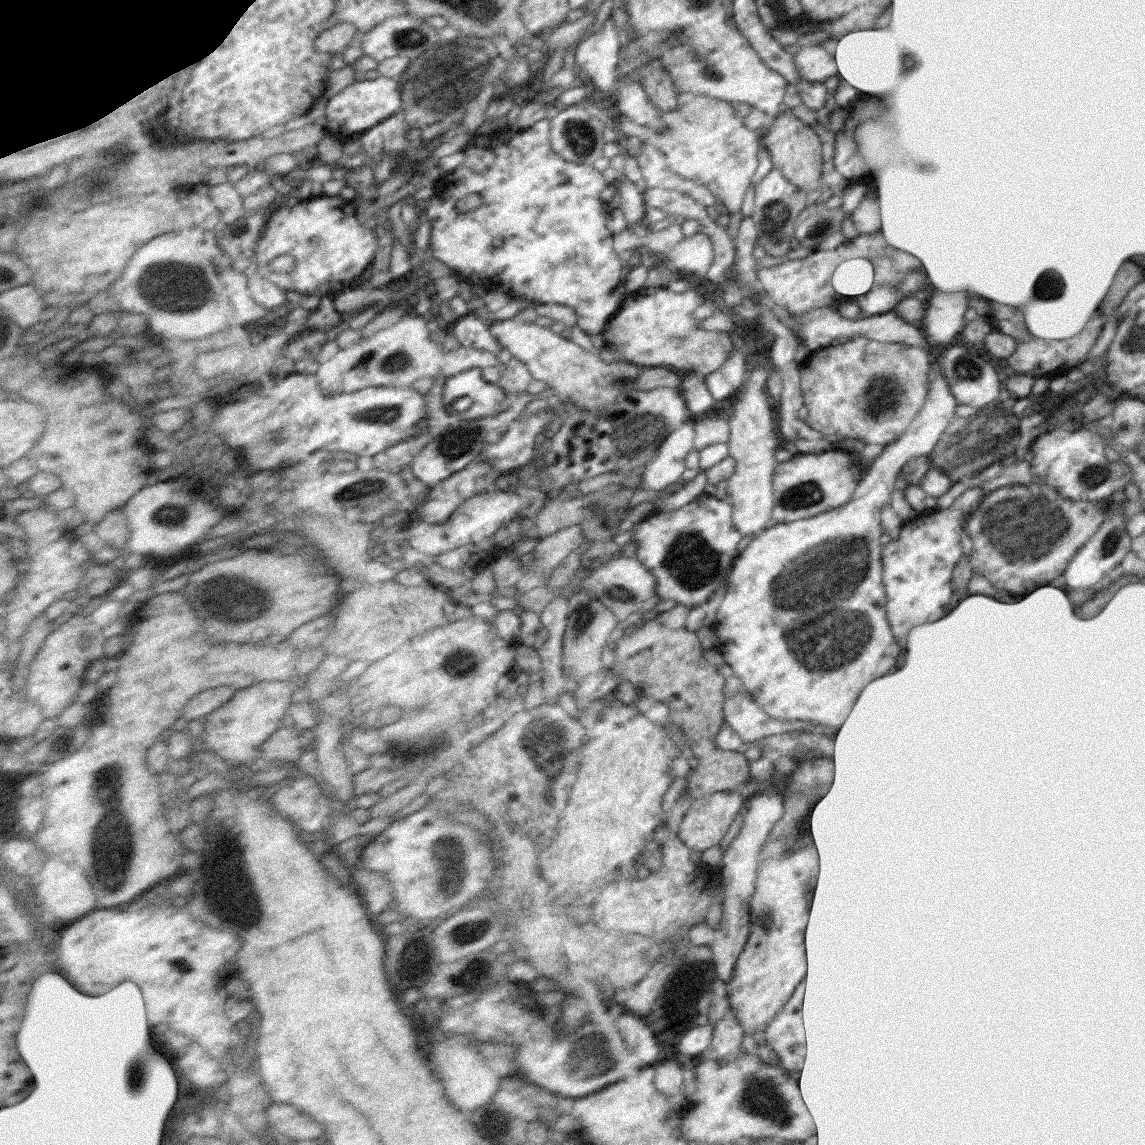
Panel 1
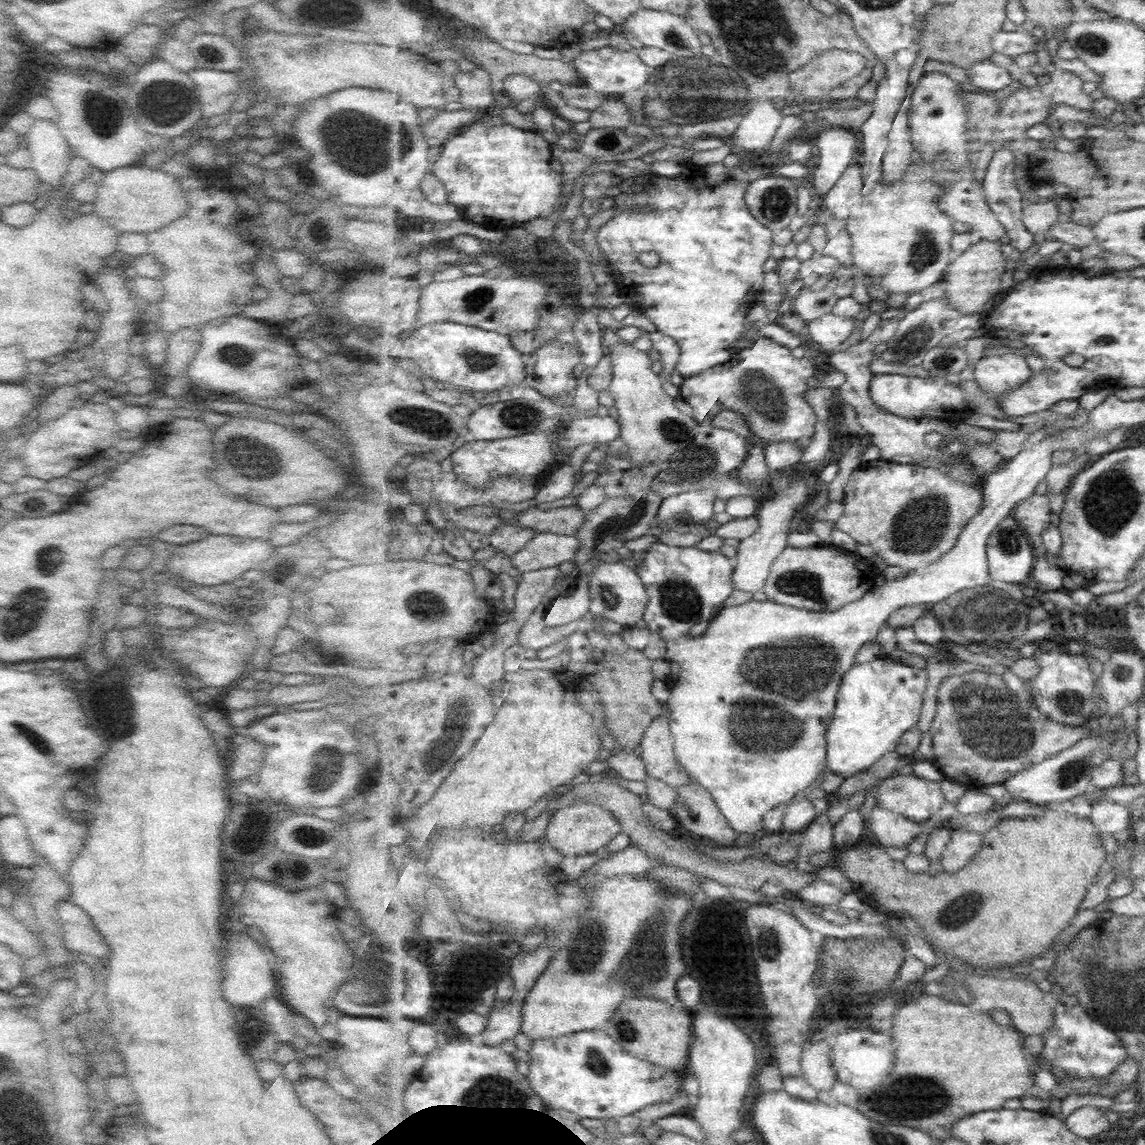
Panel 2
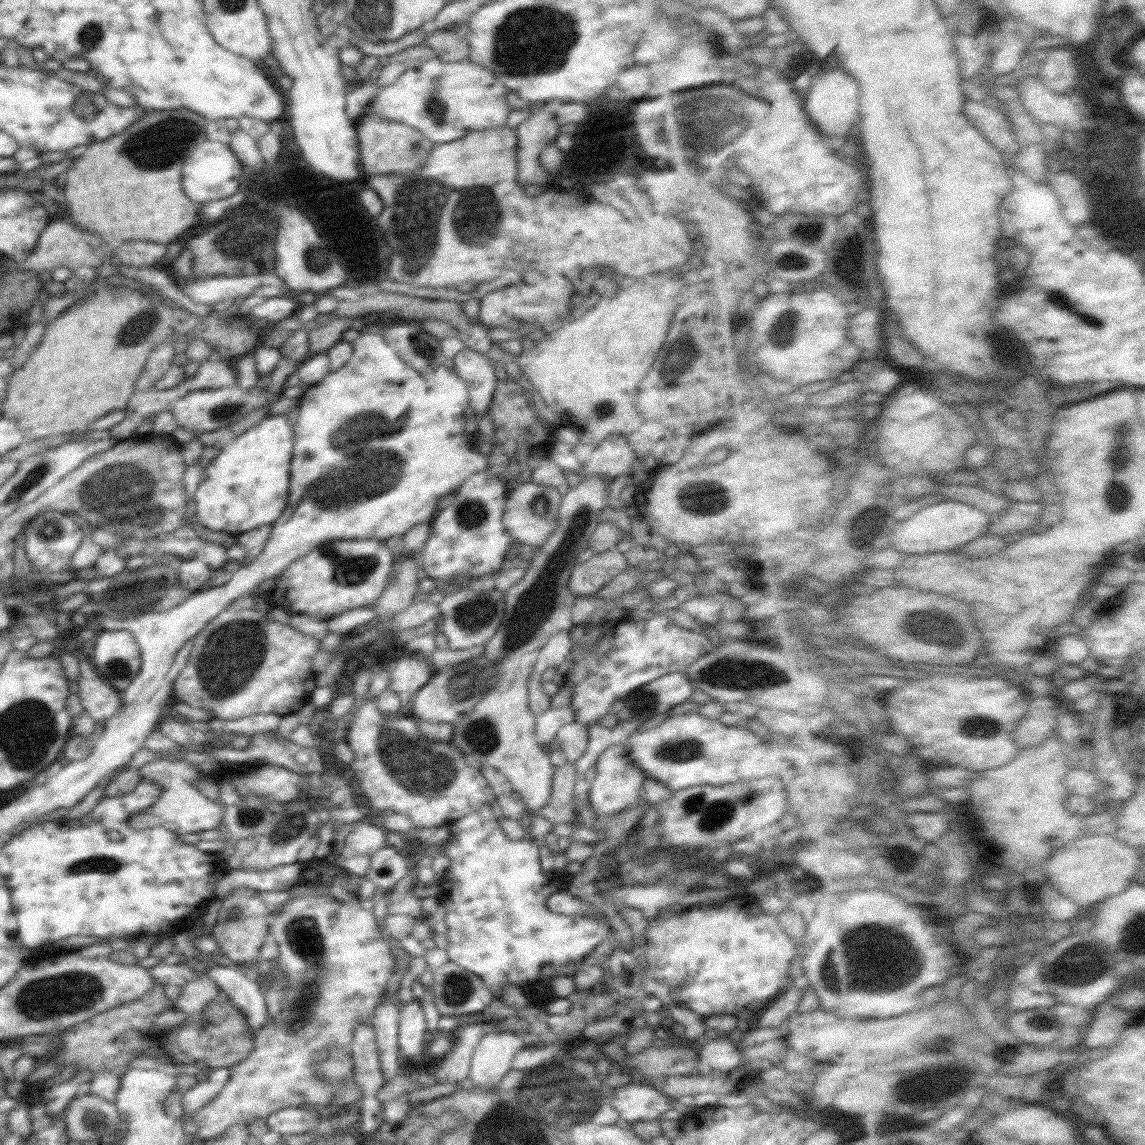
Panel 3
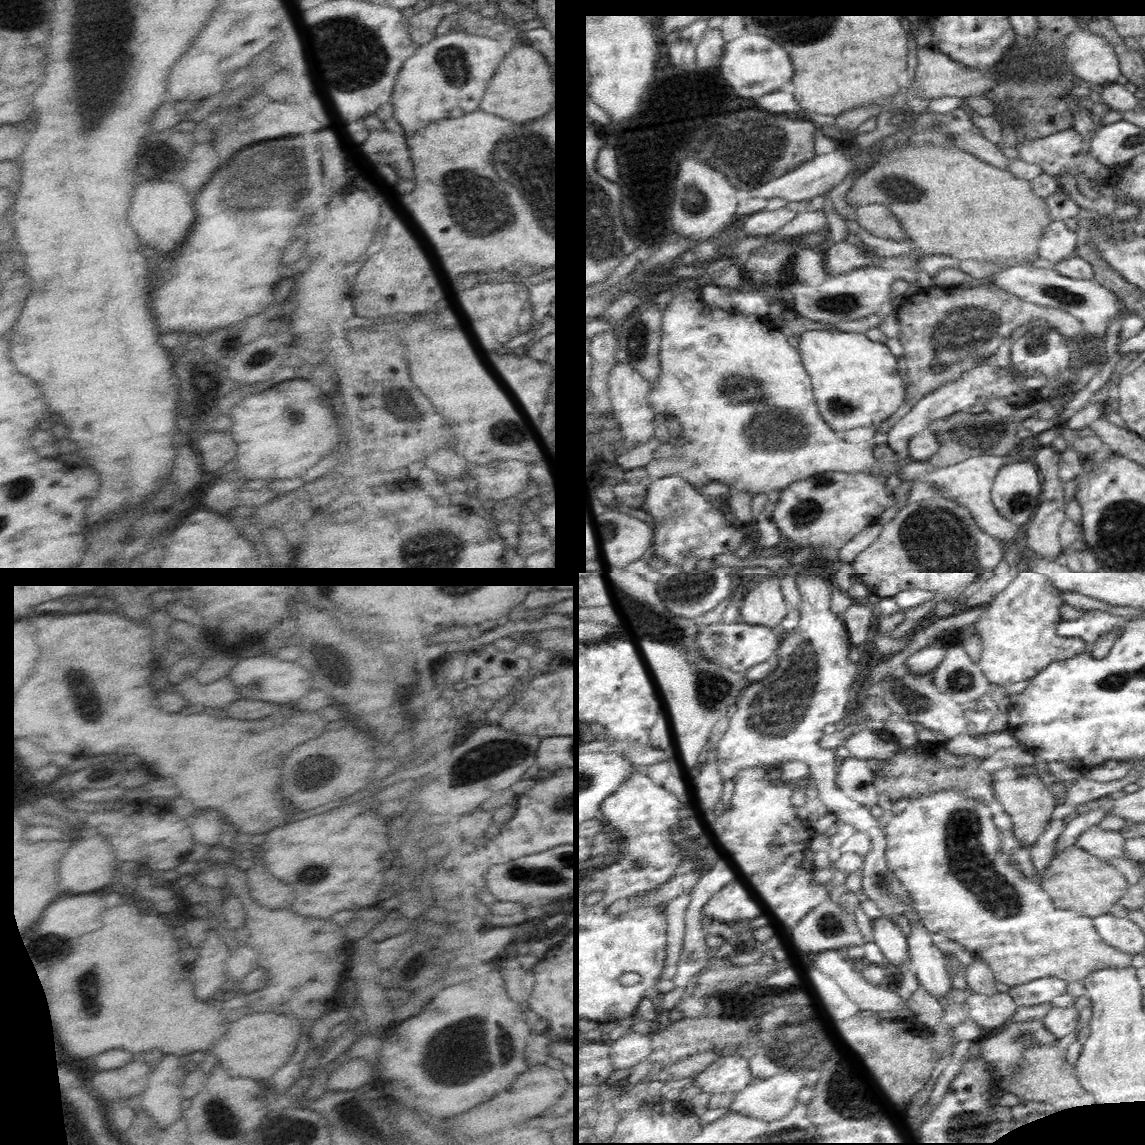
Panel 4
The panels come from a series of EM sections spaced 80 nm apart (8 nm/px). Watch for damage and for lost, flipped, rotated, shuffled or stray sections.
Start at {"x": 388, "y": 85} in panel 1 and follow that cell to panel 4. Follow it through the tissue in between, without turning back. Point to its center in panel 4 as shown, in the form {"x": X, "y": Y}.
{"x": 728, "y": 1074}

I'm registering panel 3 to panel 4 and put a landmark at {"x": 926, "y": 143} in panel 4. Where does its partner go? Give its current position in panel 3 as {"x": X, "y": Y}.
{"x": 88, "y": 305}

